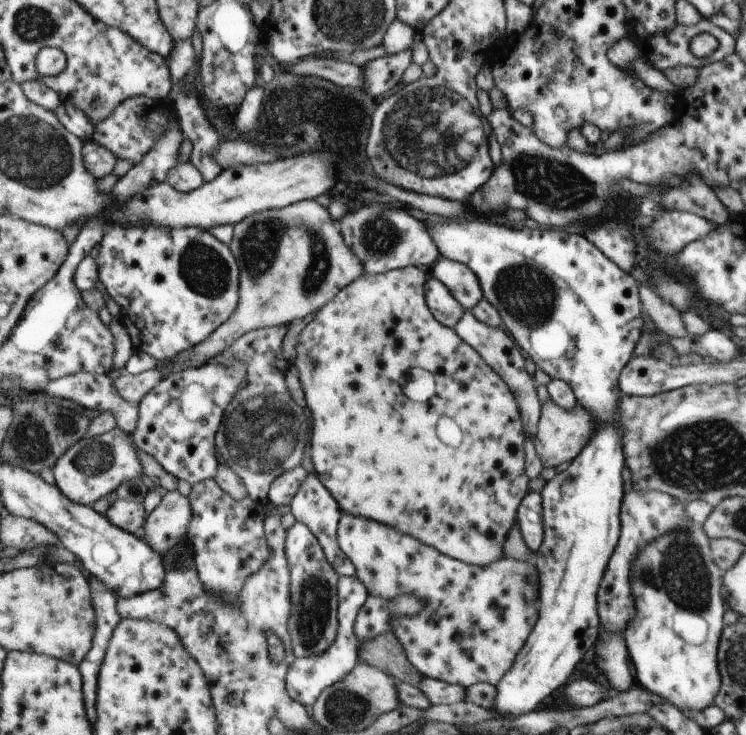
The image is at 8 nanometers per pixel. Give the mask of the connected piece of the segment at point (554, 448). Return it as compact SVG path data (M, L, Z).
M551 399L546 400L542 405L541 416L537 425L536 435L533 437L536 452L544 467L559 466L564 462L576 459L581 451L590 442L596 428L595 420L587 409L577 402L577 406L568 411L559 408L558 404Z

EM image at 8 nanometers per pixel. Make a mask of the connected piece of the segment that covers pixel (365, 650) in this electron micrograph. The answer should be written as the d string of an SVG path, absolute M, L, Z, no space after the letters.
M393 632L385 633L362 645L362 658L366 664L382 668L401 682L418 687L423 674L408 661L402 644Z

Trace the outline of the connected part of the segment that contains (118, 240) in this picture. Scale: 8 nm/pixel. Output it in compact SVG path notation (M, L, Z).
M127 221L118 222L108 230L107 236L101 243L101 253L98 258L101 273L101 282L106 286L107 292L118 304L120 304L125 324L130 324L142 331L141 351L154 356L162 364L173 361L183 351L188 351L196 344L203 343L214 334L224 323L234 315L236 308L239 308L240 292L238 292L238 276L242 276L238 264L238 258L234 256L226 244L219 242L206 229L198 227L191 228L165 228L157 225L144 227L143 225L128 225Z

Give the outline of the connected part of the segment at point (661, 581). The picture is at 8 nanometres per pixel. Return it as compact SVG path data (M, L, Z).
M691 520L690 526L668 532L646 544L635 560L632 584L636 584L638 612L630 628L624 632L624 638L636 668L637 684L658 694L678 710L704 710L714 704L714 698L722 686L717 654L727 612L723 572L713 558L711 538L702 525Z

